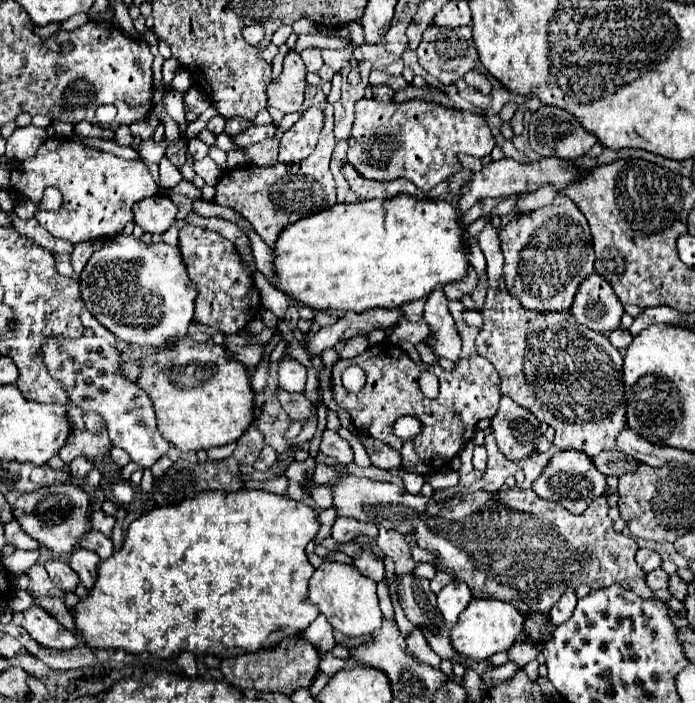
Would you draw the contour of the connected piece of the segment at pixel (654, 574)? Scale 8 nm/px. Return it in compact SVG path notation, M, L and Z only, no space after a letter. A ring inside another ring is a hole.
M656 568L652 570L648 576L646 576L646 582L652 590L660 590L660 588L666 588L668 586L668 574L662 570L662 568Z

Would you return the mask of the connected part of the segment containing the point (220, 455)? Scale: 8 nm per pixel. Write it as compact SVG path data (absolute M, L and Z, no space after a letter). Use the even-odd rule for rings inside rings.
M236 444L216 446L216 448L208 450L208 458L210 458L210 460L224 460L224 458L228 458L228 456L234 452L234 448L236 448Z

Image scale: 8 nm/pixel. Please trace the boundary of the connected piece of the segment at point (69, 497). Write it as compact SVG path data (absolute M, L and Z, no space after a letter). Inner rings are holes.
M52 484L36 492L14 492L6 494L8 504L14 510L14 518L22 530L46 546L56 556L68 556L74 552L84 534L92 530L90 520L90 496L78 484Z

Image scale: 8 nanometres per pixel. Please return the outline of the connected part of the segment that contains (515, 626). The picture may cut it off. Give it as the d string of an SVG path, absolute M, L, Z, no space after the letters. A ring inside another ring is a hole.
M474 598L468 608L460 614L456 626L450 632L450 640L454 648L472 660L486 660L496 652L506 652L514 642L518 642L520 634L524 632L524 616L512 606L502 600L490 598Z

